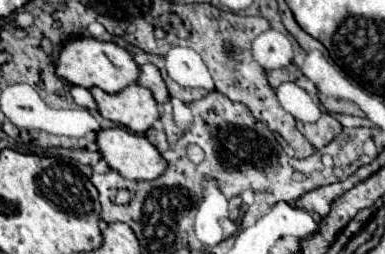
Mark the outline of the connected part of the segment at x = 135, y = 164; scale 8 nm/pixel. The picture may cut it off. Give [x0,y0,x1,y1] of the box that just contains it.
[98,128,166,180]

